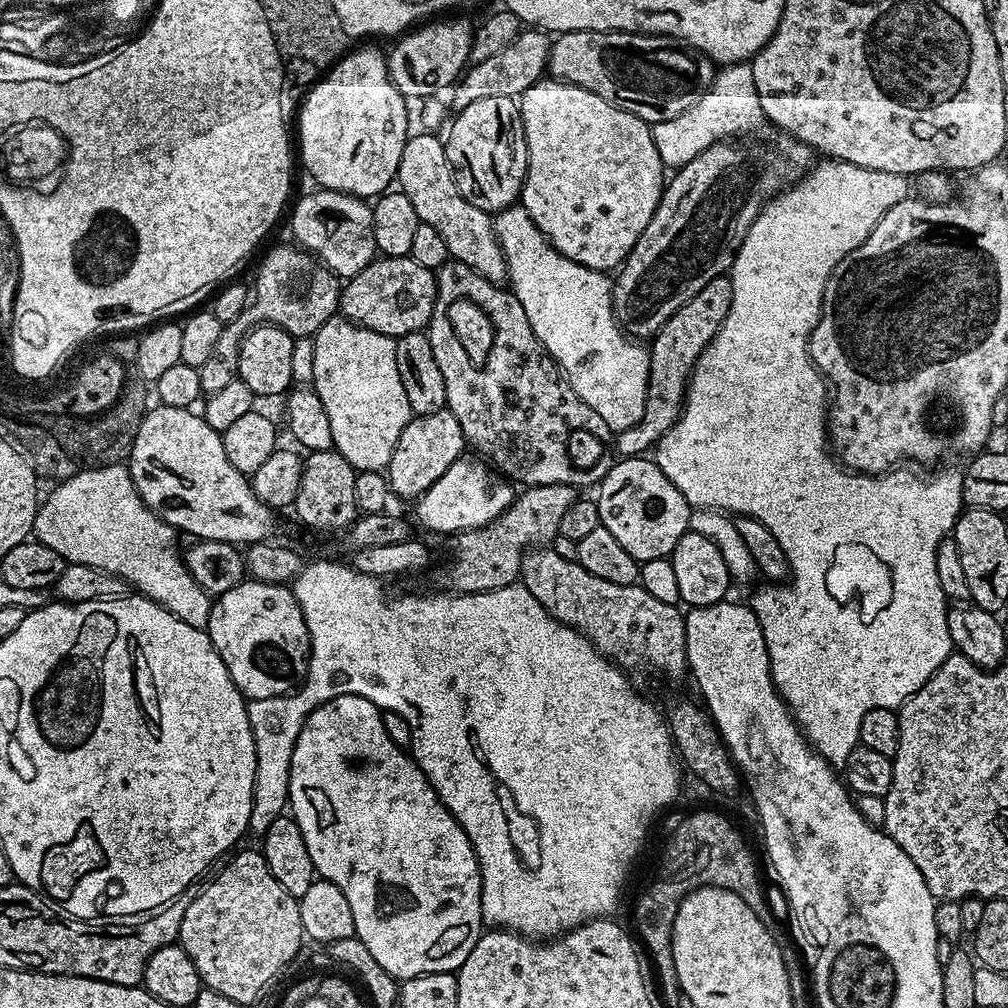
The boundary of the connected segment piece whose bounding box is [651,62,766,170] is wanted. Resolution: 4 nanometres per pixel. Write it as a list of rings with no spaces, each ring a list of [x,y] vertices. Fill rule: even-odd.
[[[751,63],[725,64],[717,71],[716,79],[690,110],[670,118],[666,122],[651,125],[654,146],[658,146],[660,160],[665,169],[681,168],[686,162],[698,158],[702,150],[721,142],[731,141],[747,132],[756,132],[765,127],[764,111],[758,102],[758,86],[754,86]]]

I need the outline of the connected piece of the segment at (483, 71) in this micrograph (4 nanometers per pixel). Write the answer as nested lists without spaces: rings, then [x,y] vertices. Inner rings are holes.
[[[534,27],[520,31],[510,46],[498,50],[486,58],[486,62],[472,64],[456,81],[450,95],[457,109],[470,106],[470,102],[478,102],[481,98],[518,98],[530,86],[534,86],[545,75],[548,66],[548,55],[552,49],[549,33]]]

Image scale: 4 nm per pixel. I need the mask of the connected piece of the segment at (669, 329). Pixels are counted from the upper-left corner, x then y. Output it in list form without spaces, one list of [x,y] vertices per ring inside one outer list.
[[[727,275],[716,276],[682,310],[675,312],[651,337],[648,357],[650,358],[650,374],[648,389],[644,395],[644,412],[632,428],[622,428],[615,433],[614,448],[621,457],[638,456],[648,451],[659,441],[664,433],[676,424],[677,418],[688,395],[688,381],[692,375],[698,358],[706,350],[706,346],[718,334],[722,322],[726,322],[726,314],[730,314],[730,302],[734,298],[731,279]]]

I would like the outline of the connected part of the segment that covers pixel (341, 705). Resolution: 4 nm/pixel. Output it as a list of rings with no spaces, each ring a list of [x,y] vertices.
[[[335,696],[327,700],[325,704],[319,704],[304,719],[302,730],[296,739],[292,765],[290,766],[290,790],[288,802],[290,815],[298,822],[298,830],[302,830],[302,838],[306,838],[306,850],[310,850],[310,862],[315,875],[321,880],[328,880],[342,894],[346,894],[346,902],[350,902],[350,914],[354,914],[354,926],[356,927],[356,939],[374,954],[374,962],[386,970],[386,974],[396,977],[403,982],[431,972],[456,972],[466,962],[470,950],[478,942],[482,934],[484,915],[480,909],[482,898],[482,878],[480,877],[480,863],[474,854],[474,846],[470,838],[466,838],[466,830],[462,830],[450,810],[438,798],[438,794],[432,788],[432,783],[426,778],[426,774],[412,759],[405,749],[400,748],[392,741],[390,734],[386,734],[386,726],[380,717],[381,709],[371,704],[361,696]]]

